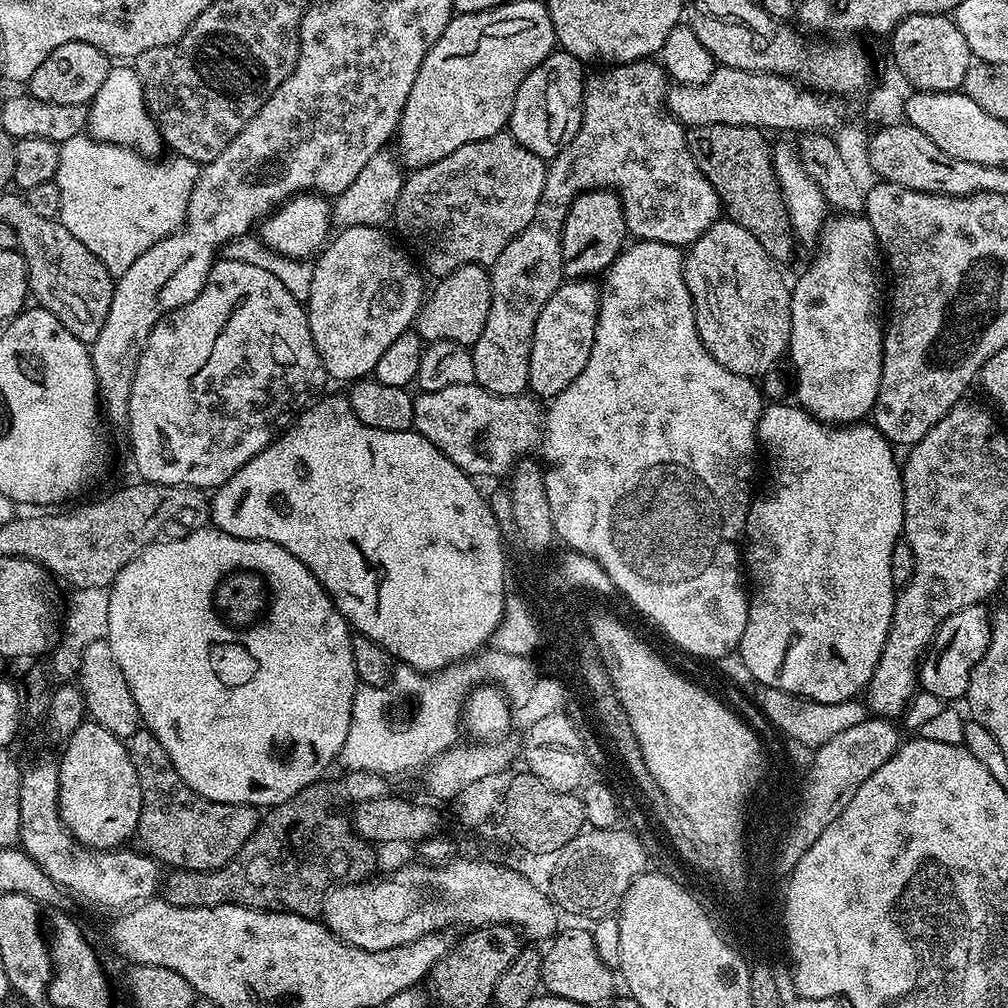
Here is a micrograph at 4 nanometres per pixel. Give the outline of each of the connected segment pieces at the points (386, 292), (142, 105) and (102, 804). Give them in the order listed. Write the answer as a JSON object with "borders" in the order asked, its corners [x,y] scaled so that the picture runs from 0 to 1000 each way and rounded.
{"borders":[[[[361,224],[338,227],[311,261],[304,299],[306,322],[328,376],[351,379],[370,370],[379,351],[412,320],[420,302],[423,285],[416,265],[381,229]]],[[[108,66],[105,81],[101,81],[101,89],[97,89],[95,96],[89,101],[85,131],[93,139],[120,143],[123,147],[131,147],[140,155],[150,156],[151,147],[160,146],[159,130],[151,120],[151,114],[147,112],[141,81],[134,66]]],[[[84,716],[67,731],[63,742],[63,751],[58,754],[58,798],[67,825],[79,837],[99,845],[126,838],[123,836],[135,829],[141,804],[141,784],[137,780],[133,756],[129,756],[126,737],[109,728],[105,720]]]]}

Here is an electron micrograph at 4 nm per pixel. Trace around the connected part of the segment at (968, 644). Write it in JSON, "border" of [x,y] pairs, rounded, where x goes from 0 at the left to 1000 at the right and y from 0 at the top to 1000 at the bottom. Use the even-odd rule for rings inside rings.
{"border":[[[963,599],[938,613],[927,629],[911,664],[911,679],[933,696],[952,696],[960,689],[962,669],[978,649],[984,629],[984,607],[976,599]]]}

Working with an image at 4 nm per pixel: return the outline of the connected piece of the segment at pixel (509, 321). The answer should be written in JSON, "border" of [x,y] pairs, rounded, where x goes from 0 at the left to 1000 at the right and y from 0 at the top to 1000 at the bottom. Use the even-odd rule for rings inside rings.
{"border":[[[650,59],[630,60],[624,63],[609,63],[591,71],[579,81],[579,112],[575,127],[569,137],[549,159],[543,160],[542,185],[538,185],[538,196],[534,196],[534,208],[526,216],[526,224],[518,228],[494,252],[486,264],[488,275],[488,299],[482,323],[478,331],[467,342],[472,380],[489,389],[491,393],[515,393],[524,385],[526,371],[526,343],[530,335],[530,323],[538,304],[546,300],[550,288],[554,288],[561,277],[558,260],[558,228],[562,212],[578,190],[606,188],[615,195],[615,203],[621,216],[624,231],[631,238],[661,240],[673,247],[685,244],[716,214],[716,203],[708,185],[692,169],[692,161],[683,148],[683,137],[679,124],[663,110],[663,88],[665,76],[658,63]]]}

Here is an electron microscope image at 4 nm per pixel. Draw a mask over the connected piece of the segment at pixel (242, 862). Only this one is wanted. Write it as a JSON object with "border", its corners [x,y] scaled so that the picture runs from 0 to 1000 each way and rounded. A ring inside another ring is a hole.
{"border":[[[317,780],[301,782],[292,792],[265,803],[254,826],[224,859],[210,865],[168,864],[161,873],[162,892],[186,901],[235,897],[316,910],[321,889],[329,881],[342,875],[356,877],[372,866],[374,845],[350,825],[346,811],[332,806],[320,790]]]}

